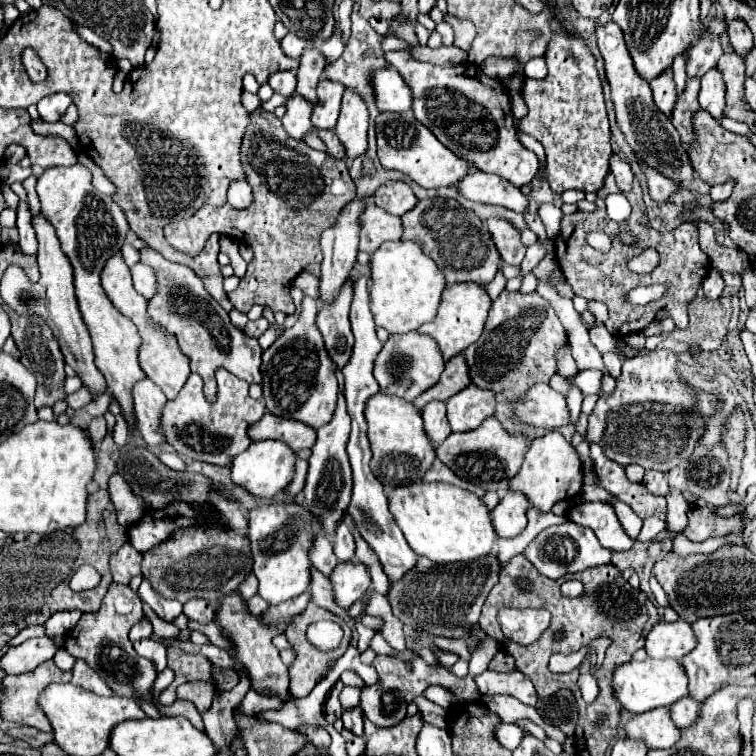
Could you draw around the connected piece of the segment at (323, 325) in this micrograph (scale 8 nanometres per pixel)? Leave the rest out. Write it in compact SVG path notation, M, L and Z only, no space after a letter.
M351 280L337 294L331 306L323 306L317 314L317 328L323 336L325 350L337 368L343 368L353 352L353 332L349 324L349 306L353 290Z

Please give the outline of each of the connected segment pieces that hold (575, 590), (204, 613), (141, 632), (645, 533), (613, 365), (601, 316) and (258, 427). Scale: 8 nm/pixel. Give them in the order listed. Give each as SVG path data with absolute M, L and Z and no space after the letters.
M567 580L561 590L565 596L585 596L585 584L581 580Z
M193 598L189 600L185 606L183 606L183 614L189 618L189 620L195 620L195 622L201 622L201 624L209 624L213 620L213 606L211 602L207 600L201 600L201 598Z
M145 618L145 620L141 620L139 624L135 624L135 626L131 628L129 640L131 640L131 642L135 642L135 640L141 640L141 638L149 638L149 636L151 636L151 632L153 632L151 622Z
M645 518L645 520L643 520L643 528L641 528L639 536L637 536L637 542L649 542L649 540L653 540L655 536L659 536L663 530L665 530L665 522L663 522L663 520Z
M603 354L603 362L605 362L605 368L609 370L609 374L613 376L613 378L617 378L619 374L621 374L621 358L619 356L615 356L615 354Z
M588 301L589 311L593 313L594 317L600 324L605 324L608 317L607 306L598 301Z
M265 412L253 426L249 426L249 436L253 438L253 442L281 440L295 452L301 448L311 448L317 438L313 428L289 418L273 416L269 412Z

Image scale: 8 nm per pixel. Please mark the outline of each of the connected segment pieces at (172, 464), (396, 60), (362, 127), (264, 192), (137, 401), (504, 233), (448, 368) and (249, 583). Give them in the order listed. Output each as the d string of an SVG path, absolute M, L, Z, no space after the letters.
M161 452L159 460L169 466L171 470L185 470L185 462L175 454L175 452Z
M405 48L385 52L385 60L411 88L413 114L417 122L427 126L445 148L471 162L477 170L497 174L517 188L531 182L539 170L539 160L535 152L521 146L511 114L511 100L499 80L479 74L479 68L477 76L469 78L465 74L467 66L463 64L455 68L441 68L429 62L419 62Z
M345 90L335 134L345 146L347 160L355 160L367 152L367 120L365 102L353 90Z
M261 108L251 114L251 124L245 132L243 146L241 146L241 162L247 172L247 182L249 186L253 186L255 202L245 209L235 209L229 203L221 207L204 205L190 218L176 220L173 224L165 226L165 238L169 240L171 246L175 246L179 252L185 252L185 254L199 254L203 250L203 244L206 244L207 238L213 232L219 232L219 234L231 236L237 242L249 244L255 250L255 260L247 266L247 274L241 278L237 290L227 294L231 304L241 312L249 312L251 306L259 304L259 306L269 306L273 312L293 314L295 306L291 302L291 296L283 288L291 284L307 264L323 260L323 254L319 248L321 232L331 228L333 222L337 220L337 214L353 198L357 198L355 184L347 172L345 160L333 160L325 152L309 148L305 142L295 142L285 132L281 120L273 112L265 112Z
M143 378L143 382L133 386L133 416L137 422L137 430L143 436L143 440L151 446L165 442L165 438L157 430L161 416L159 412L165 402L165 394L149 378Z
M499 218L487 220L487 228L497 246L497 252L501 254L501 260L515 266L521 264L521 260L525 258L525 246L519 240L519 232L509 222Z
M461 354L459 356L453 356L445 364L445 370L443 370L439 382L433 388L425 390L421 396L417 396L413 400L413 406L421 412L427 402L431 402L431 400L445 402L447 398L455 396L457 392L461 392L469 384L471 384L471 378L469 378L469 366L465 364L465 358Z
M249 574L249 576L245 578L245 582L241 582L241 586L239 586L239 594L241 594L245 600L249 600L251 596L257 594L257 578L255 578L253 574Z

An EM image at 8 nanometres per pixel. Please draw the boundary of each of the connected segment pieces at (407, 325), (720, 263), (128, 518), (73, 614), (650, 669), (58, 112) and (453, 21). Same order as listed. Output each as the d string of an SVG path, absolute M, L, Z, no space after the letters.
M385 242L371 258L371 312L375 324L389 334L403 334L417 330L437 314L441 292L445 290L445 276L437 264L427 258L415 242Z
M697 222L699 226L699 242L701 242L701 250L709 256L713 270L717 272L737 272L741 274L747 266L747 254L743 250L737 248L727 248L727 246L719 246L715 242L715 232L707 222Z
M113 474L109 478L108 492L111 501L115 504L117 520L121 526L129 528L143 516L141 497L132 491L129 483L120 474Z
M79 610L57 612L57 614L53 614L53 616L45 622L47 636L49 636L49 638L55 638L55 636L65 636L65 634L69 634L69 630L77 624L79 616L81 616Z
M647 658L645 662L631 660L613 670L611 686L613 686L613 694L617 696L617 702L621 704L623 710L627 710L631 714L641 714L641 712L649 712L653 708L671 706L673 702L683 698L687 694L687 676L685 676L685 670L679 666L679 662L669 660L669 658L665 658L665 660Z
M51 94L51 96L45 96L43 100L37 102L37 112L41 116L41 120L45 122L57 122L61 120L61 116L65 114L67 106L71 104L71 98L69 94Z
M447 14L447 22L453 26L455 30L455 46L461 50L469 50L473 38L475 38L475 26L469 20L459 20Z

